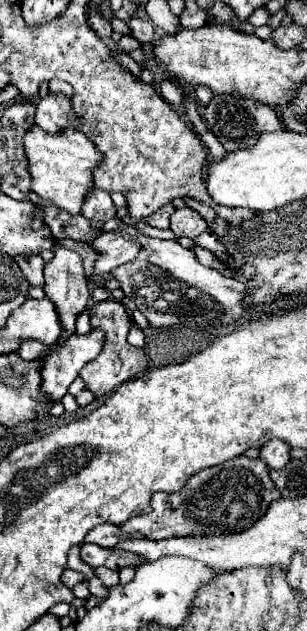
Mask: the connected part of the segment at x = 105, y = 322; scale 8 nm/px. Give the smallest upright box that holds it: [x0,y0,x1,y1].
[79,300,147,398]

